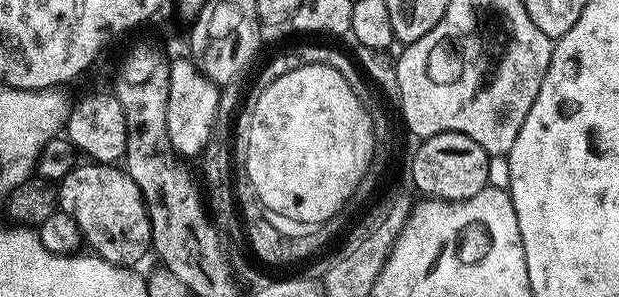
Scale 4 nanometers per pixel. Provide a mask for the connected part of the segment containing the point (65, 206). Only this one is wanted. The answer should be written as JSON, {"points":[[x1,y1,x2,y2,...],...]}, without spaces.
{"points":[[92,160,86,161,84,164,86,166,74,165,56,183,57,206,64,214,71,216,71,220,75,220,84,245,92,253,97,254,103,260,113,262,116,266,132,267,137,264,133,262,139,261,144,256,145,250,147,254,153,240,149,213,145,207,143,196,139,192,139,184,135,184,135,180,131,180,129,173,120,165]]}

